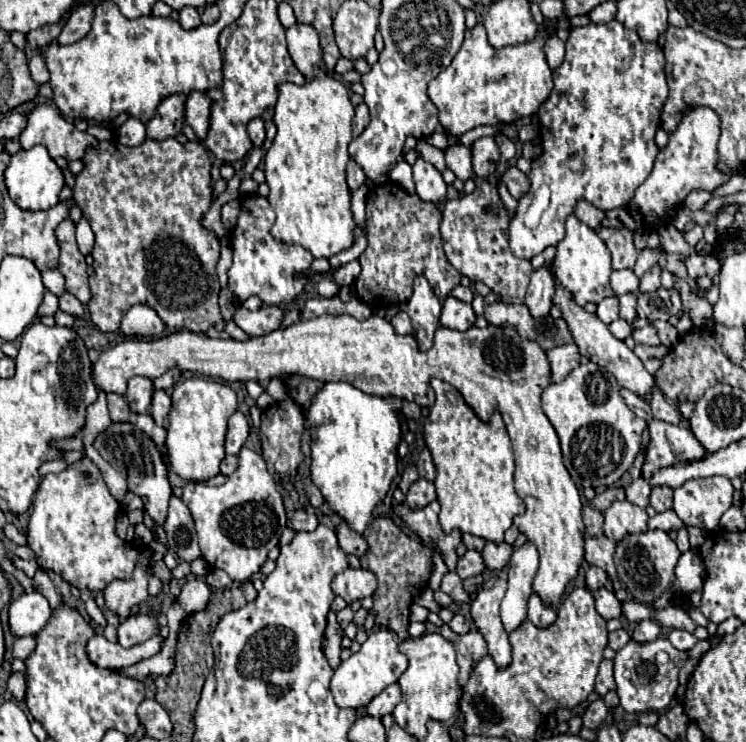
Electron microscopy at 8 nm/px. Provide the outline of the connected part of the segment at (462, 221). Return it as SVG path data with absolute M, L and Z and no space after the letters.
M482 180L478 186L480 188L476 188L472 194L464 194L444 204L440 234L446 258L460 274L468 276L472 282L484 282L494 294L498 294L500 302L522 304L532 264L528 260L512 256L512 250L508 246L510 214L498 194L496 182Z

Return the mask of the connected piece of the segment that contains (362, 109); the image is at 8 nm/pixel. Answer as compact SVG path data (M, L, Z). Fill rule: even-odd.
M358 104L356 106L356 116L352 120L352 128L354 128L354 138L360 136L364 132L364 128L370 122L370 114L368 114L368 106L366 104Z

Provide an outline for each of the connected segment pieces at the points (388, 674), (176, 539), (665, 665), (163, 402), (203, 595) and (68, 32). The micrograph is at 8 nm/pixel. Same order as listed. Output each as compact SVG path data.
M378 628L368 634L368 640L362 644L362 648L352 654L348 660L344 660L332 676L330 692L340 708L366 708L374 696L378 696L386 686L398 682L398 678L408 668L408 658L398 650L398 642L394 634L386 628Z
M172 496L170 500L168 514L164 520L164 530L168 536L168 550L174 552L180 560L192 562L200 558L200 546L198 546L192 514L188 506L176 496Z
M710 636L706 640L698 640L696 646L690 652L684 650L676 650L674 646L670 646L670 642L666 638L658 638L650 644L636 644L634 640L630 640L614 658L614 678L616 678L616 690L620 696L620 704L626 712L646 712L646 710L654 710L660 712L664 710L678 688L678 670L684 666L684 662L688 658L696 658L700 660L700 656L704 656L704 652L708 652L708 648L714 648L718 642L722 640L722 636Z
M156 390L152 396L152 404L150 404L150 414L154 418L154 422L162 428L168 426L168 410L170 410L170 396L164 390Z
M188 576L186 584L182 586L182 592L178 594L178 602L182 604L186 614L204 608L204 604L208 604L208 598L210 598L210 586L196 576Z
M78 4L72 12L70 20L64 24L58 42L60 44L74 44L82 40L90 32L90 24L94 18L94 4Z

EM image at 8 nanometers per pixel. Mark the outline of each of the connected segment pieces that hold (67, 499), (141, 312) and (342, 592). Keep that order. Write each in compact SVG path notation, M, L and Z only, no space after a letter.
M82 460L72 464L68 470L58 474L46 474L40 482L40 488L32 502L32 516L28 522L28 546L36 552L36 562L44 570L54 570L60 574L70 586L78 590L104 590L110 580L128 580L136 568L136 562L142 556L142 550L114 532L114 514L120 512L120 504L108 492L100 470L94 466L92 460Z
M132 306L124 318L122 318L122 326L120 330L126 336L160 336L164 332L164 322L160 320L160 316L150 308L150 306Z
M346 568L344 572L336 574L336 578L332 580L332 590L334 590L334 594L342 596L350 604L354 600L362 600L362 598L374 594L376 576L362 568L358 568L358 570Z

